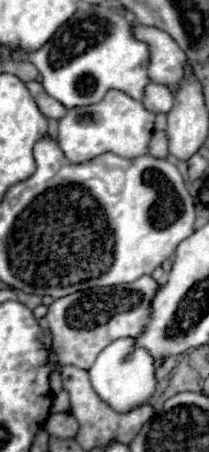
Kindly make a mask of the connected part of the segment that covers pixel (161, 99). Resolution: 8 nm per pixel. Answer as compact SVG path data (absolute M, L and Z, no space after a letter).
M150 83L150 85L146 85L146 93L144 93L142 103L152 113L168 113L174 105L174 97L166 85Z

